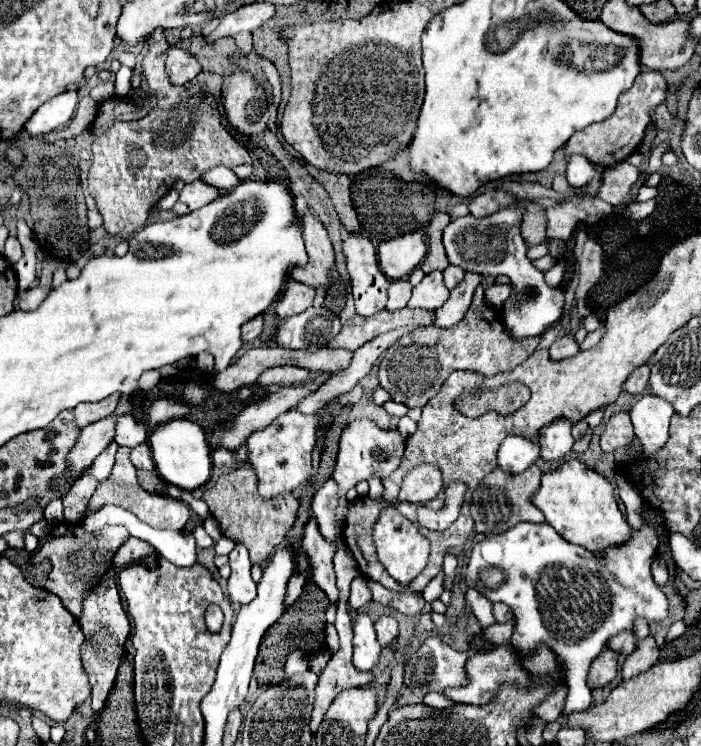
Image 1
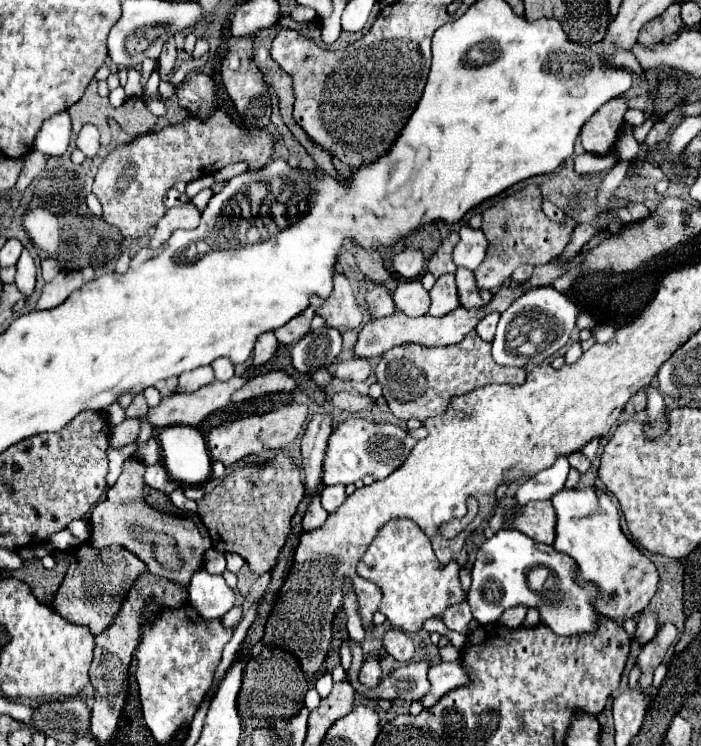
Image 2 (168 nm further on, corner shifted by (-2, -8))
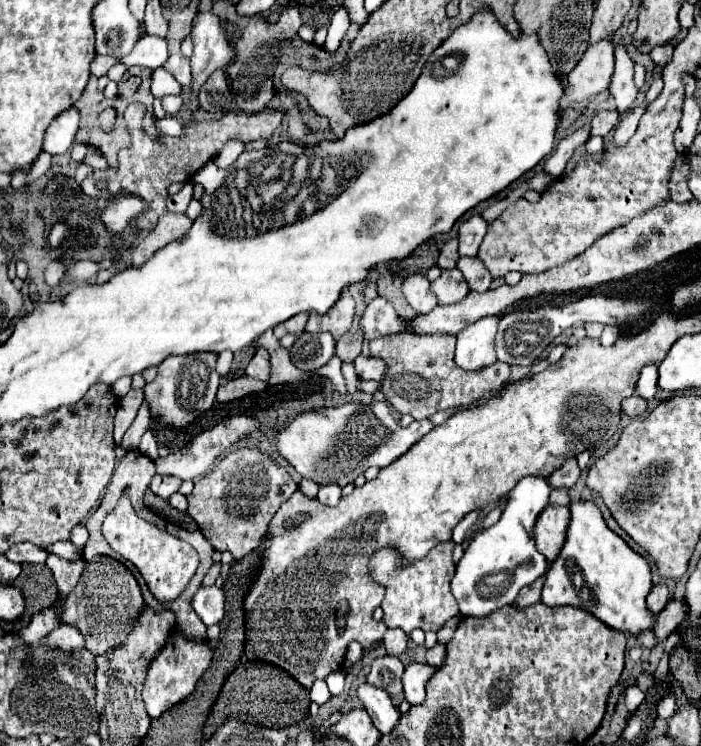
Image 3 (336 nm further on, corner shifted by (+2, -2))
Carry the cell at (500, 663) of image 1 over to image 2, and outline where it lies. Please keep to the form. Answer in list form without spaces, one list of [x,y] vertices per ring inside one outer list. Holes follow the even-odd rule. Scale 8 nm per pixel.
[[[458,658],[454,662],[434,664],[430,668],[430,672],[428,672],[428,680],[432,680],[432,690],[422,700],[424,708],[434,706],[450,690],[456,690],[456,688],[472,684],[472,678],[468,676],[468,670],[462,666],[462,658]]]

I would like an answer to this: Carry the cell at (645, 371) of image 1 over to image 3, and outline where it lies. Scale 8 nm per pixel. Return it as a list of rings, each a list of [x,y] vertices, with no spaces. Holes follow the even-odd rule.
[[[630,396],[622,402],[622,412],[628,414],[630,418],[638,418],[638,416],[646,414],[646,410],[648,410],[648,402],[640,396]]]

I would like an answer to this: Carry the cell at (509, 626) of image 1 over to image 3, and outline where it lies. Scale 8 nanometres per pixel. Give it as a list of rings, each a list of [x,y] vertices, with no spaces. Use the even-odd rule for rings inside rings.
[[[594,502],[570,504],[570,526],[566,544],[546,574],[542,602],[548,606],[576,606],[618,632],[638,636],[652,630],[656,616],[646,606],[646,596],[652,590],[650,564],[636,554],[618,534],[614,534]]]

